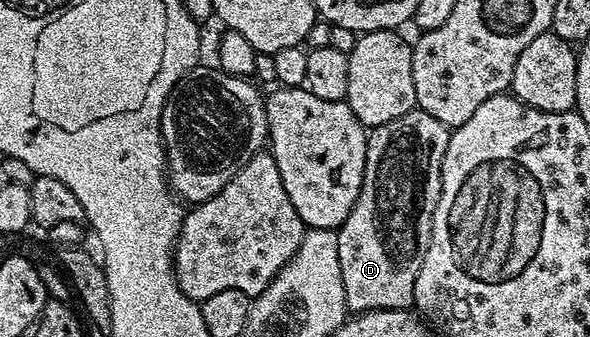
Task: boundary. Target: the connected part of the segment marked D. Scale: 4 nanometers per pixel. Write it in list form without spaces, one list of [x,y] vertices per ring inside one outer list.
[[[417,106],[401,114],[401,118],[393,118],[393,122],[370,129],[361,190],[349,218],[337,229],[337,258],[341,258],[341,282],[345,282],[348,313],[407,310],[414,305],[417,274],[429,246],[433,210],[441,194],[441,162],[451,134],[452,129]]]

